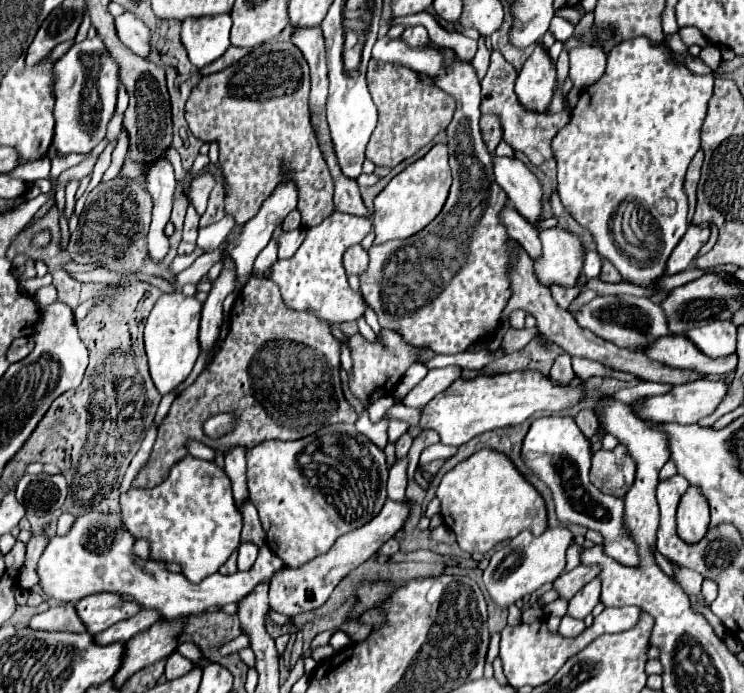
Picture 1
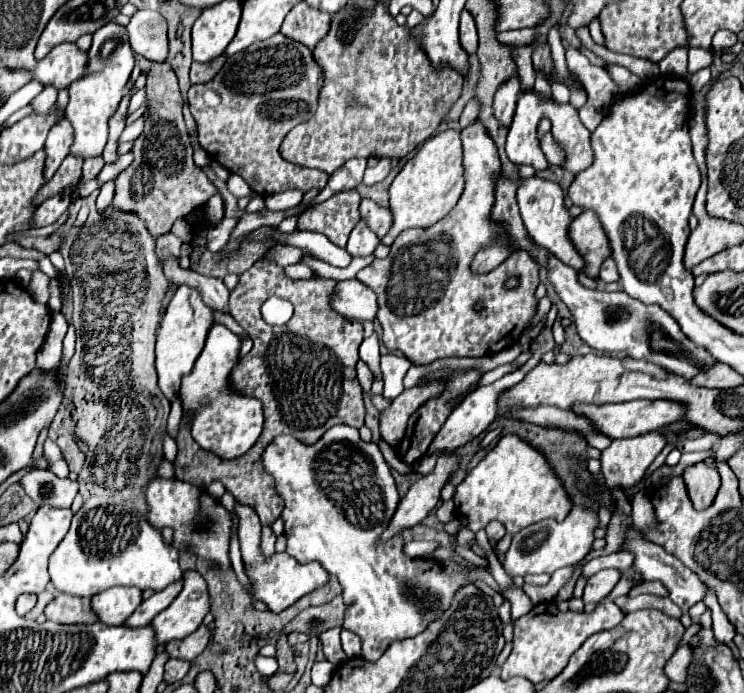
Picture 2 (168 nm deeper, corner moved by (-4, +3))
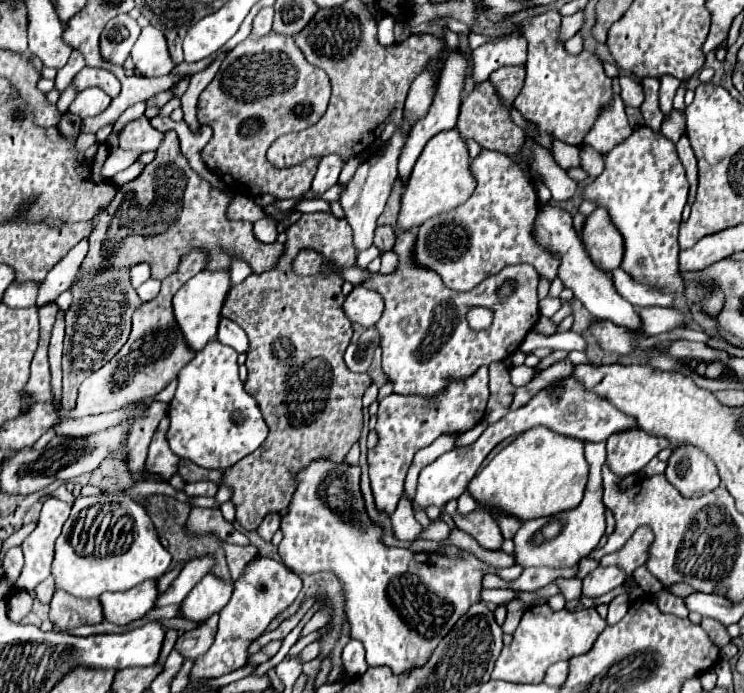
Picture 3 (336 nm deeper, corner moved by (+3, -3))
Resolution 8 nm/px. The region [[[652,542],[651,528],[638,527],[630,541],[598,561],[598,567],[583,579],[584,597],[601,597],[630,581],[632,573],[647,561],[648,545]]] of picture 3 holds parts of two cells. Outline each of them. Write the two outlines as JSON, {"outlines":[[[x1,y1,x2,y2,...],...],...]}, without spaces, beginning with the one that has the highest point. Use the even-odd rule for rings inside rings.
{"outlines":[[[638,527,631,536,630,541,618,549,615,553,610,553,598,561,598,566,609,567,615,566,623,570,631,578,632,573,638,567,644,566,647,561,648,545,652,542,651,528]],[[598,566,583,579,582,595,592,598,601,597,601,595,605,595,629,581,630,577,623,570,619,570,615,566]]]}

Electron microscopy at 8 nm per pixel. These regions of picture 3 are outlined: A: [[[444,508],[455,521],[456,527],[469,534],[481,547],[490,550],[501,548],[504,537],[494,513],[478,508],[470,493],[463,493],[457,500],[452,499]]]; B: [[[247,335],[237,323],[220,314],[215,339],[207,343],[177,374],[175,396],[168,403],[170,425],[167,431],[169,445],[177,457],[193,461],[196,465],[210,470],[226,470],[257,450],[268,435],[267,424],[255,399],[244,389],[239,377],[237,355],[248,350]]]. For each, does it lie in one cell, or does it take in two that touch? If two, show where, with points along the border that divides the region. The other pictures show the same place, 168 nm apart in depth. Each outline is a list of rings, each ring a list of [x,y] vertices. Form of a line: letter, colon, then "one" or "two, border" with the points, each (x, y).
A: two, border (456, 500), (456, 511), (461, 515), (477, 508)
B: two, border (216, 337), (225, 344), (229, 344), (238, 353)

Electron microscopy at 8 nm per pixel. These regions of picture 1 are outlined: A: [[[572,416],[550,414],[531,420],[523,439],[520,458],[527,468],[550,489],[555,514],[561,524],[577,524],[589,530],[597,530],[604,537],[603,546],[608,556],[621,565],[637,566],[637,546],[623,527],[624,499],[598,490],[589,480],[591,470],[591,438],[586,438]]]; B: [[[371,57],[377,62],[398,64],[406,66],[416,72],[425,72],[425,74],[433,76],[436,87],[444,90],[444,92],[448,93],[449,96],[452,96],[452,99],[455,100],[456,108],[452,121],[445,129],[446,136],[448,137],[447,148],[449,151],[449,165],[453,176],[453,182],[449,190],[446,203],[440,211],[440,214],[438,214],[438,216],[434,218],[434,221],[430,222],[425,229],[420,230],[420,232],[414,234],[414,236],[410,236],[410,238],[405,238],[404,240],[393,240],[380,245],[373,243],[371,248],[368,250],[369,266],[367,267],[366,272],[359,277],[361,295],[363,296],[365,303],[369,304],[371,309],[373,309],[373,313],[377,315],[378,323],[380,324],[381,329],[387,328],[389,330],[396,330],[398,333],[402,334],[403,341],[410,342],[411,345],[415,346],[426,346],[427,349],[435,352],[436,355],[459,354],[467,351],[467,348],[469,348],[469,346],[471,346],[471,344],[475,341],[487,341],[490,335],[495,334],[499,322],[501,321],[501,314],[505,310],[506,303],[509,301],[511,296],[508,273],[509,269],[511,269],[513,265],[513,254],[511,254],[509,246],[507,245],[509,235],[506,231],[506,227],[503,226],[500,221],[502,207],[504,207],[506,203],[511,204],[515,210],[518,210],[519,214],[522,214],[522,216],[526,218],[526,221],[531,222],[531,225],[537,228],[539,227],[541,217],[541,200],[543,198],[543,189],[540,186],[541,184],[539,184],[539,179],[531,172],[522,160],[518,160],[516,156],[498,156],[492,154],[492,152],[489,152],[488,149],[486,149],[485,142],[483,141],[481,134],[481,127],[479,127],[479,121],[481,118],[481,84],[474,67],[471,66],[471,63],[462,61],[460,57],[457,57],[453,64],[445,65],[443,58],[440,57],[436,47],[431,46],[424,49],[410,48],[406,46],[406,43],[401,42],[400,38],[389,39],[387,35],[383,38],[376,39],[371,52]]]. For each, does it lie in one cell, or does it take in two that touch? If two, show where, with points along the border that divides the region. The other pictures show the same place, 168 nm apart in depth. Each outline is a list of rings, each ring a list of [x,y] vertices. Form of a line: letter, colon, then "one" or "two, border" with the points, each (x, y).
A: one
B: two, border (493, 154), (492, 173), (495, 182), (505, 193), (508, 202)

